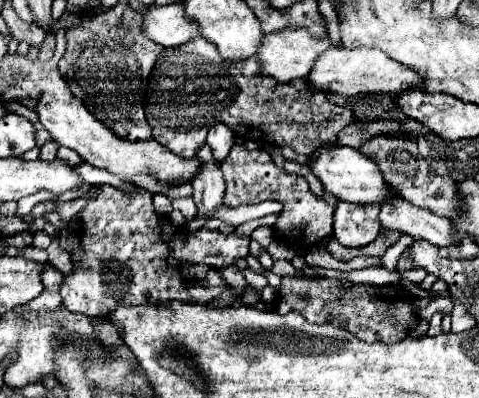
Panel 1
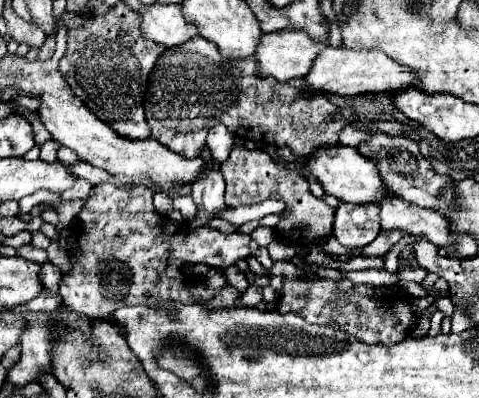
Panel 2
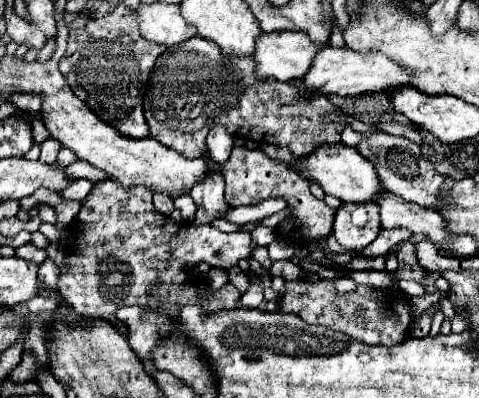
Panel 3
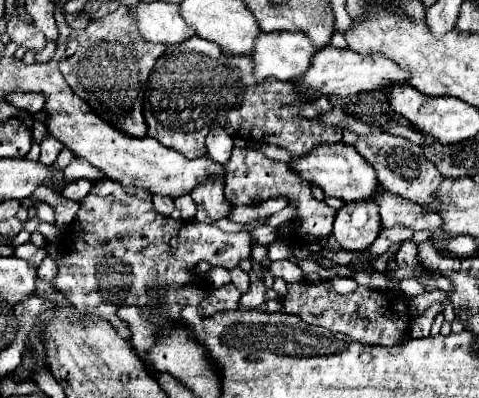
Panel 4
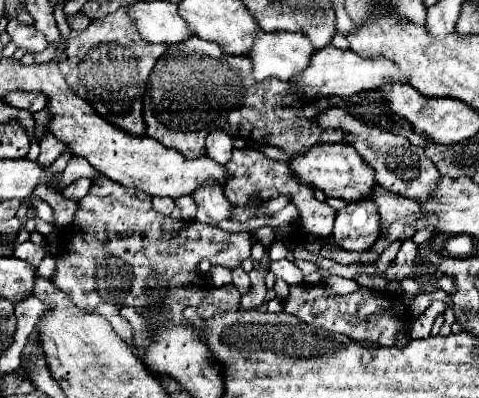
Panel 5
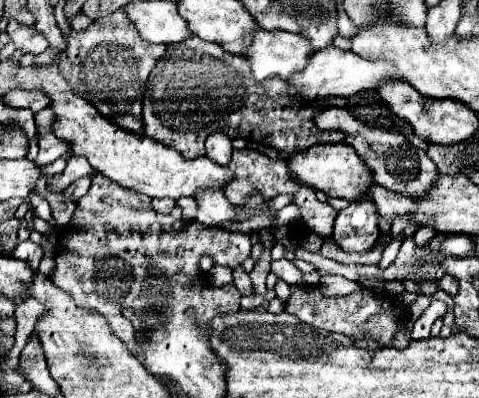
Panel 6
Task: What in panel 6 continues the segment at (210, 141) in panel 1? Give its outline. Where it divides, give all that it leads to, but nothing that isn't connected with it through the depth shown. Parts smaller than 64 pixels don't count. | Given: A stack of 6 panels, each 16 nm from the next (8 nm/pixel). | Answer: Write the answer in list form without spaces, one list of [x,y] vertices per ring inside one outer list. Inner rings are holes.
[[[212,132],[206,138],[206,156],[220,166],[228,166],[232,150],[234,150],[232,140],[228,136],[224,136],[222,132]]]

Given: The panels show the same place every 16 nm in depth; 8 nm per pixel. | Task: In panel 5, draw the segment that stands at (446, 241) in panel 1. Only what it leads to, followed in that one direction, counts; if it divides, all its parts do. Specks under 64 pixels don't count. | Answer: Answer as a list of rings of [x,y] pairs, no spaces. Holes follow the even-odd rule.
[[[374,186],[372,188],[372,200],[376,202],[378,210],[380,210],[380,216],[382,220],[390,226],[394,224],[396,220],[402,220],[404,224],[410,224],[414,226],[416,230],[422,230],[422,228],[430,228],[432,232],[436,232],[436,218],[428,218],[428,220],[416,220],[416,214],[418,214],[418,204],[400,196],[400,194],[394,194],[394,192],[388,192],[386,188],[382,186]]]

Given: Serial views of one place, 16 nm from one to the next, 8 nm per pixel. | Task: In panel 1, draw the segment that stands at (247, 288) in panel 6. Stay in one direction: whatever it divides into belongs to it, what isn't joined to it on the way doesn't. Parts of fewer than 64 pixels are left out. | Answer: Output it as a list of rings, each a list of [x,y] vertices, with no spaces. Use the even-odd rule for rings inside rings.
[[[236,266],[222,268],[222,270],[220,270],[220,274],[222,274],[222,278],[224,278],[224,282],[226,282],[228,286],[234,286],[234,288],[236,288],[236,290],[240,290],[240,292],[244,292],[244,288],[248,286],[248,282],[244,280],[242,272],[240,272]]]

